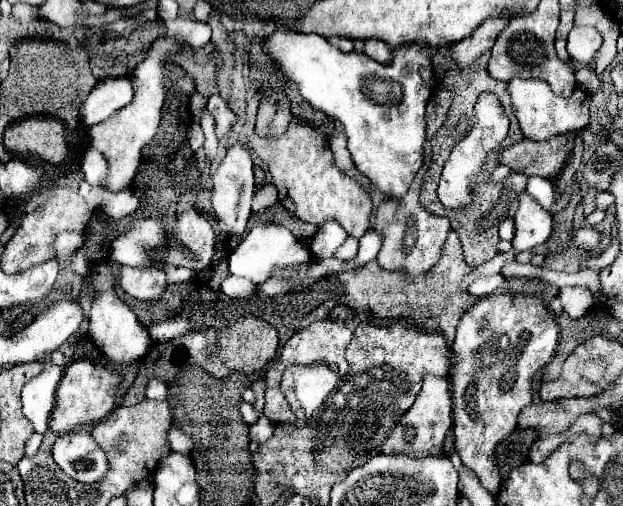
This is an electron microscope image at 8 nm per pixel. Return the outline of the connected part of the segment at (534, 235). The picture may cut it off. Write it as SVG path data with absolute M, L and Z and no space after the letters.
M522 194L514 222L516 234L512 246L516 252L536 248L544 244L552 234L552 214L548 214L530 194Z

